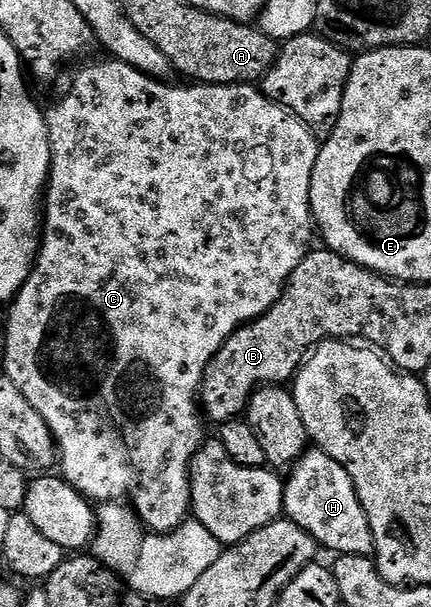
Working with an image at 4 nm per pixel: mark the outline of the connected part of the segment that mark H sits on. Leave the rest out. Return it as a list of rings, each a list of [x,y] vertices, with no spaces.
[[[318,447],[308,448],[291,466],[289,476],[283,486],[283,512],[286,520],[297,523],[297,527],[306,531],[322,548],[324,545],[325,548],[332,549],[332,554],[348,553],[362,557],[371,557],[374,554],[375,540],[369,527],[369,519],[365,515],[365,507],[361,507],[361,499],[357,495],[357,487],[353,487],[353,479],[349,479],[349,471],[345,471],[345,467],[337,463],[337,459]]]

